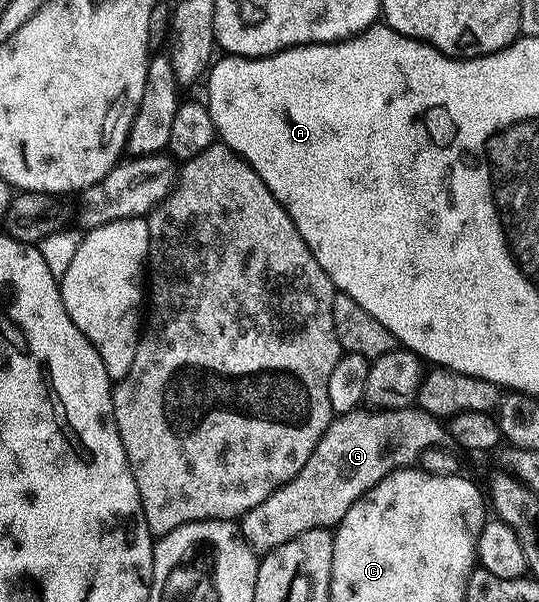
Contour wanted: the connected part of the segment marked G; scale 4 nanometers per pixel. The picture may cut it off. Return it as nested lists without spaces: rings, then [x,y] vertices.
[[[408,407],[406,409],[381,409],[378,411],[356,411],[336,416],[331,425],[321,435],[317,447],[313,447],[313,455],[305,459],[305,467],[293,475],[289,483],[277,487],[269,499],[257,503],[241,518],[243,540],[262,555],[281,547],[281,543],[289,543],[301,531],[314,529],[331,529],[339,524],[339,520],[381,479],[385,479],[393,471],[406,469],[418,462],[419,456],[430,449],[451,449],[453,442],[448,426],[442,420],[429,415],[424,409]]]

